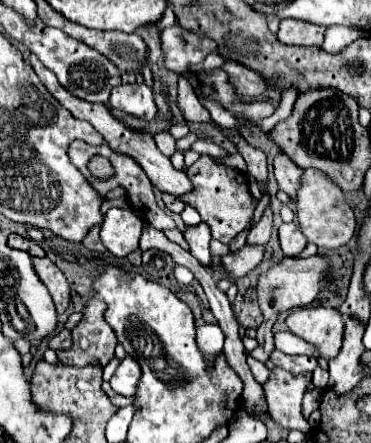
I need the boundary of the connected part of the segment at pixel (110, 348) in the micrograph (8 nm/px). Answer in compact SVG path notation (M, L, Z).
M93 297L83 311L83 321L71 331L73 347L67 351L57 351L61 363L73 367L101 363L101 367L105 367L115 357L113 353L117 337L113 329L107 325L103 313L105 313L103 301L99 297Z

